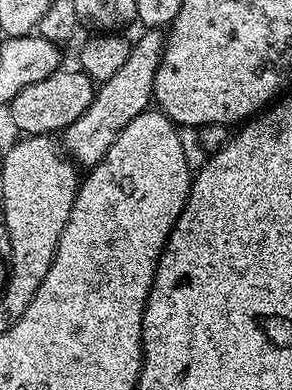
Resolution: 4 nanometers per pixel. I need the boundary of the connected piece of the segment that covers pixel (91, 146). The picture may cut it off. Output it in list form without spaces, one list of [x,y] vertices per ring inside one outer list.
[[[149,28],[144,31],[138,42],[134,41],[129,47],[127,61],[119,67],[119,72],[111,76],[111,80],[100,83],[96,87],[91,104],[75,124],[63,131],[63,149],[78,167],[92,168],[98,166],[107,156],[111,144],[119,140],[119,132],[135,120],[135,116],[145,113],[154,101],[153,85],[155,72],[161,63],[161,51],[165,48],[165,38],[162,31]]]

